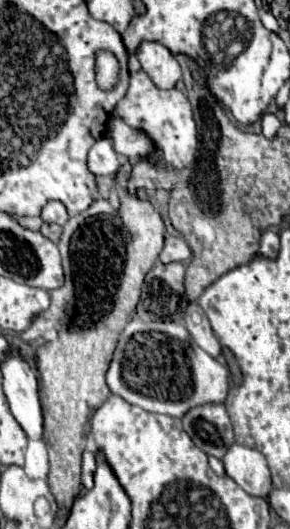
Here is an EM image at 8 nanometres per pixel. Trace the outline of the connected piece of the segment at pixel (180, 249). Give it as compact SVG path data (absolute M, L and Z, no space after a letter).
M167 235L165 237L165 247L159 255L159 259L167 265L167 263L173 263L173 261L189 261L191 259L191 249L187 245L187 241L183 237L173 237L173 235Z

